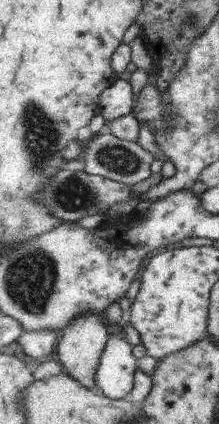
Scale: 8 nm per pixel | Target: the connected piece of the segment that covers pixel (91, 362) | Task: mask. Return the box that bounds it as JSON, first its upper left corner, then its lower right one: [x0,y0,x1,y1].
[57,303,125,390]

